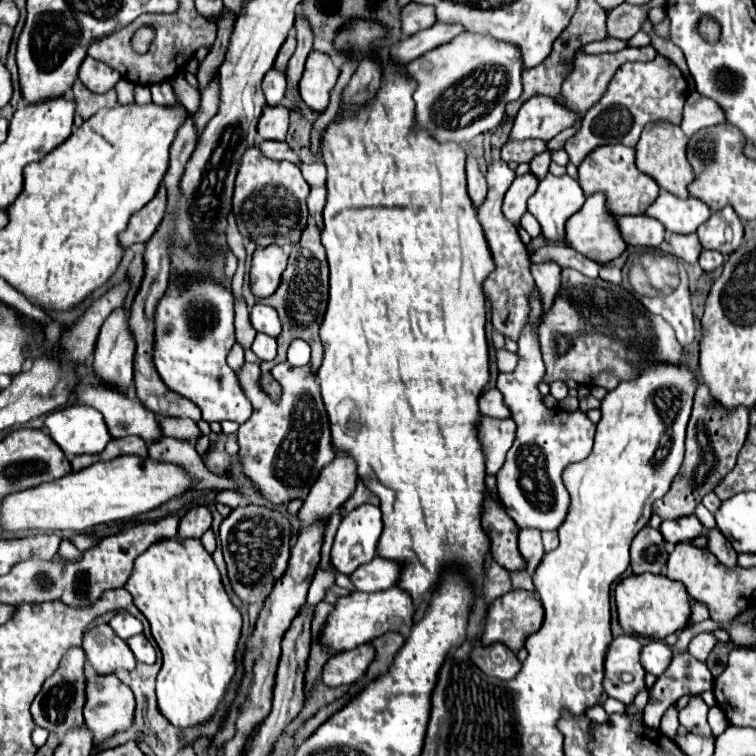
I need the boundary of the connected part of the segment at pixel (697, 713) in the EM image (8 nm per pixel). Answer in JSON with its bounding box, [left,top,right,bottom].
[680,695,712,735]

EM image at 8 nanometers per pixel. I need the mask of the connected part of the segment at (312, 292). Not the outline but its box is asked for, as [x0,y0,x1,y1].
[260,223,328,399]

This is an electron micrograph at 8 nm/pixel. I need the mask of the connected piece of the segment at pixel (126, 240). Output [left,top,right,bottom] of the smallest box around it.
[120,187,166,247]

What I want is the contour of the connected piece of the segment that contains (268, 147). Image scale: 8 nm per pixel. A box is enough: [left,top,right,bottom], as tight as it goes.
[258,141,300,163]

